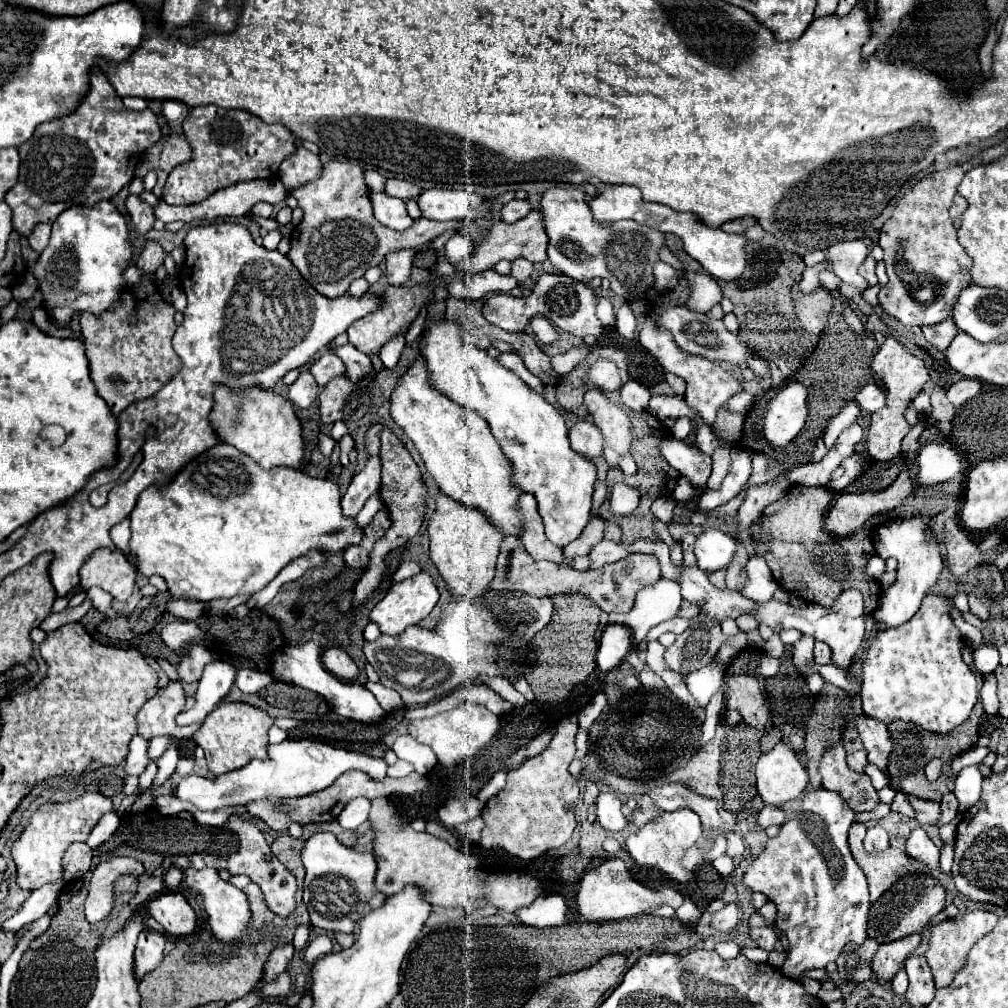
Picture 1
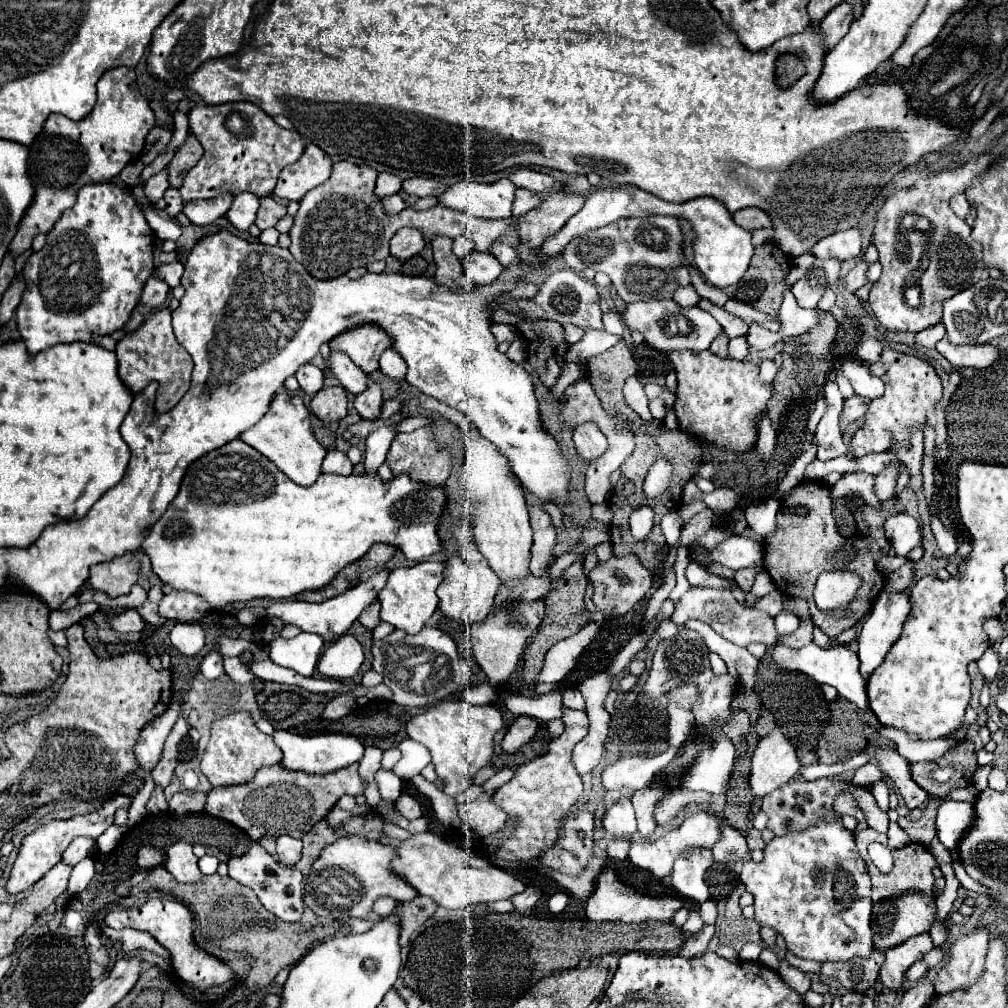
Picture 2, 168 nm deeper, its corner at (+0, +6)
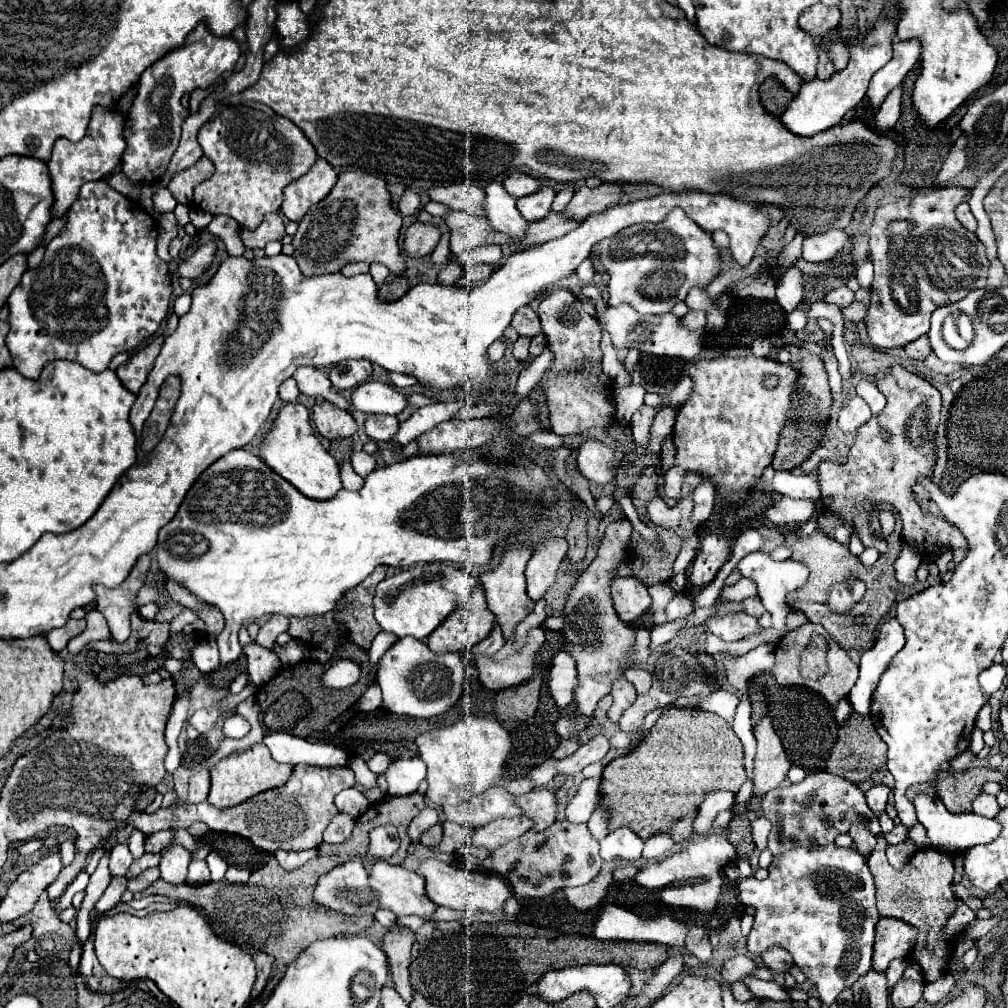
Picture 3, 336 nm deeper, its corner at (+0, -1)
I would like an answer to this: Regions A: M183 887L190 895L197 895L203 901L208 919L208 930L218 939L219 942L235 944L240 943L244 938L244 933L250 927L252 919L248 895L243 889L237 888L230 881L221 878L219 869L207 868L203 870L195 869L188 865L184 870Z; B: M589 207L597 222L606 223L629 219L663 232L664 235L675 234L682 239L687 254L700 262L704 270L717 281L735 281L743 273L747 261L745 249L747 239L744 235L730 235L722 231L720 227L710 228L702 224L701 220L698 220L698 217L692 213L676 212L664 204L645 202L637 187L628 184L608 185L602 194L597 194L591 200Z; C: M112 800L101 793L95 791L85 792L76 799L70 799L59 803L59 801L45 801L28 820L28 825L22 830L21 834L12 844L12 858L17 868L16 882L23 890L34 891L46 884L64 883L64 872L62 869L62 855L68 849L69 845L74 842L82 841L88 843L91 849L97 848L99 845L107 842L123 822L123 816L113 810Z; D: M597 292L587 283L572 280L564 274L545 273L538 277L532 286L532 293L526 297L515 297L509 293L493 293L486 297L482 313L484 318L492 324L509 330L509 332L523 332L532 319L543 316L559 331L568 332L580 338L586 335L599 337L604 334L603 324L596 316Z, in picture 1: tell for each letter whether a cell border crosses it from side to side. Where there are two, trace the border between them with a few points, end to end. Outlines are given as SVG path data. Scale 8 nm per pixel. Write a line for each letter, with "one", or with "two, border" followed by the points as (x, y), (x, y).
A: one
B: one
C: two, border (112, 810), (110, 809), (93, 826), (86, 841)
D: one

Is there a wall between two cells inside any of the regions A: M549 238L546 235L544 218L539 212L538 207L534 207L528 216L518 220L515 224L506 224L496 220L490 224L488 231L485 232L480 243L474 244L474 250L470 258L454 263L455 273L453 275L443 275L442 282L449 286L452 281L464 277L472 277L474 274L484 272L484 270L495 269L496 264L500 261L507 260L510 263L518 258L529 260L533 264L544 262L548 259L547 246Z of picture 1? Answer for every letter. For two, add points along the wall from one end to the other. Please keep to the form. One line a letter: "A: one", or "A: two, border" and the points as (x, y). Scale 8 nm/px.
A: one

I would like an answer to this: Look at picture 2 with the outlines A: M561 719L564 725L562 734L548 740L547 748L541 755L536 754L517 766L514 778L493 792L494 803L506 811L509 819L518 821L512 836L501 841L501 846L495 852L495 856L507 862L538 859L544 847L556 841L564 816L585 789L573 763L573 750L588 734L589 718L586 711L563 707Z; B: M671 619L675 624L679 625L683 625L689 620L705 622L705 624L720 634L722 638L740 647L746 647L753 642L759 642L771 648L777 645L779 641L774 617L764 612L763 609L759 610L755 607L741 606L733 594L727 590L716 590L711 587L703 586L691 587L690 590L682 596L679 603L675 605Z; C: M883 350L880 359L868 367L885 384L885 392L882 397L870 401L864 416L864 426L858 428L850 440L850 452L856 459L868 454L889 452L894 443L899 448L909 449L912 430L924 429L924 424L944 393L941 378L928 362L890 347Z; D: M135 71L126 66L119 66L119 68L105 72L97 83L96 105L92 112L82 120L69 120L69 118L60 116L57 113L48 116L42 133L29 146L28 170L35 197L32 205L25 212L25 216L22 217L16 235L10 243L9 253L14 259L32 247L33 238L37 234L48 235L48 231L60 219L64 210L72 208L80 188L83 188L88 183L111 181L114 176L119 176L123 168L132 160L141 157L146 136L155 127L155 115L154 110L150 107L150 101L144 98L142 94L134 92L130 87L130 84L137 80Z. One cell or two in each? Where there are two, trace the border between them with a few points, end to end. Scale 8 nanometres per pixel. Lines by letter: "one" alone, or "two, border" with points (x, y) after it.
A: one
B: one
C: one
D: one

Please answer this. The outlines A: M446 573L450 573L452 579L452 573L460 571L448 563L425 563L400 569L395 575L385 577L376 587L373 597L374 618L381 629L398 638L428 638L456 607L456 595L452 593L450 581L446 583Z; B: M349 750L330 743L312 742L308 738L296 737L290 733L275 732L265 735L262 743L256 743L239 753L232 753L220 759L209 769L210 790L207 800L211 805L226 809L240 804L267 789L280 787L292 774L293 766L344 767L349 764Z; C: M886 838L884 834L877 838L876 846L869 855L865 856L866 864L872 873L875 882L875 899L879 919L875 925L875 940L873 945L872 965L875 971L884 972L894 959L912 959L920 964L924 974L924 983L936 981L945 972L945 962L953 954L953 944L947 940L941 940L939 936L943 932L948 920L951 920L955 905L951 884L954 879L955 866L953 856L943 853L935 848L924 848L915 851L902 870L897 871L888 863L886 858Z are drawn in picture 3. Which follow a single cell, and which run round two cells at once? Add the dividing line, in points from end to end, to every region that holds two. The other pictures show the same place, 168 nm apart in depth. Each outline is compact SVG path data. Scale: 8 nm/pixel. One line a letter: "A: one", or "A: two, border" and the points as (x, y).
A: one
B: two, border (262, 742), (267, 746), (270, 755), (275, 760), (288, 762), (292, 766)
C: two, border (879, 916), (900, 918), (909, 922), (917, 930), (916, 941), (911, 950), (910, 958)

